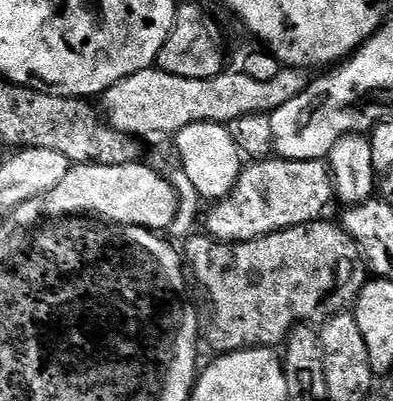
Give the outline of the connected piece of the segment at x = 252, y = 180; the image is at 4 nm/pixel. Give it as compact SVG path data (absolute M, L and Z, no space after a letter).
M268 157L250 162L237 178L231 194L210 206L213 208L205 219L204 230L223 243L255 241L276 231L320 220L334 199L333 176L328 162Z

